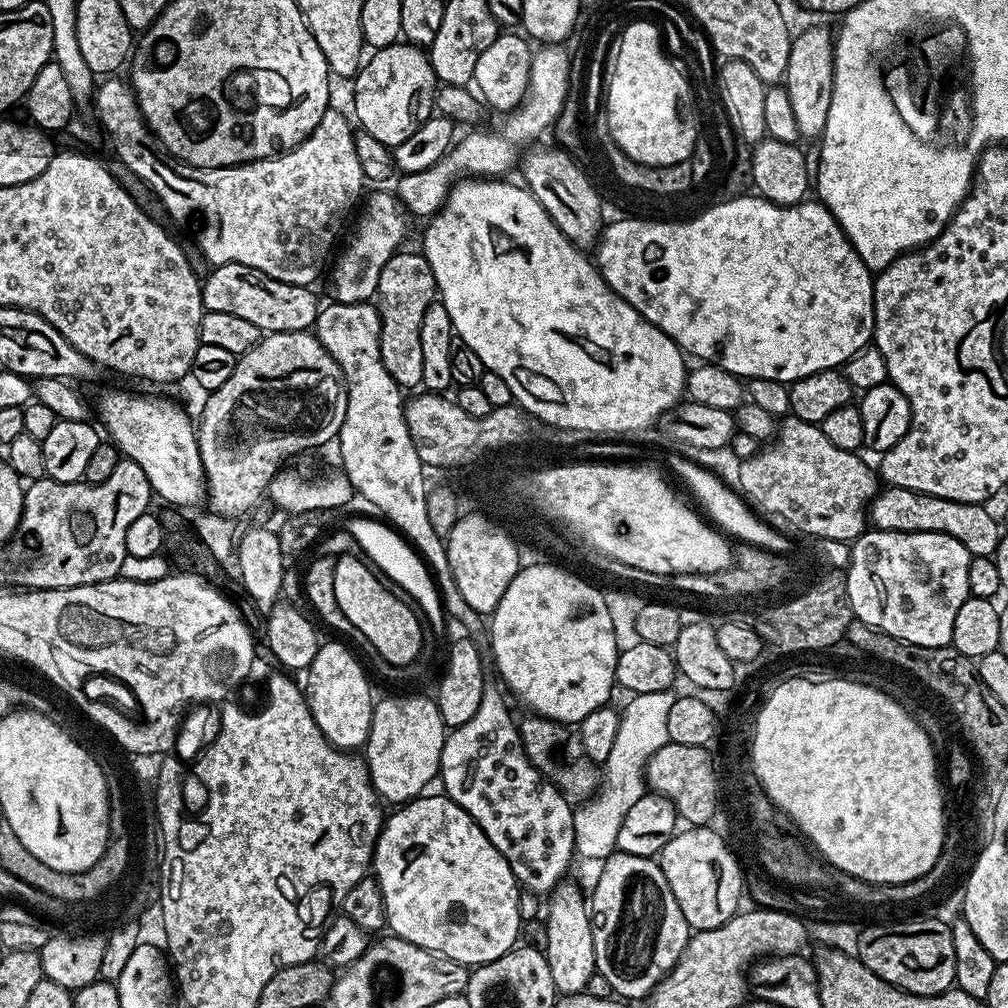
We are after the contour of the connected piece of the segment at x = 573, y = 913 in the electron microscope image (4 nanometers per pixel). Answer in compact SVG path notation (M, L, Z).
M559 883L550 893L552 901L546 904L544 929L546 930L546 946L543 953L548 957L550 978L554 978L554 986L560 994L580 994L585 991L591 975L597 973L594 958L594 934L590 904L580 893L576 884Z

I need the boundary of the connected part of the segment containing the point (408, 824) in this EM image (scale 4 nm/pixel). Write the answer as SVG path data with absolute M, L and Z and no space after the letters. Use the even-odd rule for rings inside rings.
M421 794L408 803L399 805L393 811L396 813L393 816L391 813L385 819L384 827L380 829L380 837L372 855L371 871L374 873L378 886L382 890L387 931L399 939L405 939L406 942L413 943L414 946L425 948L431 952L437 952L459 964L465 966L486 966L498 958L502 958L502 954L511 952L513 948L517 947L518 941L521 939L522 921L519 918L519 898L522 888L517 883L515 875L511 872L506 858L491 844L490 839L479 828L478 822L462 806L456 805L445 794L439 794L439 796L428 795Z

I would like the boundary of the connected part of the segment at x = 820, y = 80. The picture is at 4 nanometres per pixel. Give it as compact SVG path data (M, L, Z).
M808 28L804 33L793 35L790 46L790 62L782 86L790 94L790 107L794 109L794 122L798 122L798 134L808 142L821 139L826 130L826 118L830 118L832 97L832 57L834 36L824 28Z

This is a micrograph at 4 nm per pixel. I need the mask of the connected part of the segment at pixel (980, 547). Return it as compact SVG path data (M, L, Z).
M887 487L869 505L869 523L881 532L944 533L958 539L972 556L994 556L1002 535L1000 522L986 513L981 504L954 502L905 488Z

